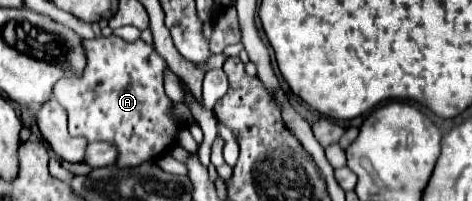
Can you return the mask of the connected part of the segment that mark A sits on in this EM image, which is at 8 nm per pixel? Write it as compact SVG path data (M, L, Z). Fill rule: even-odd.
M101 36L85 40L85 52L89 54L85 76L77 80L59 80L53 90L59 104L69 114L69 132L85 136L89 142L113 142L119 150L117 164L141 164L141 160L153 160L157 154L171 148L177 142L177 122L169 116L173 102L163 92L165 60L155 52L155 48L143 40L125 42L123 38Z

